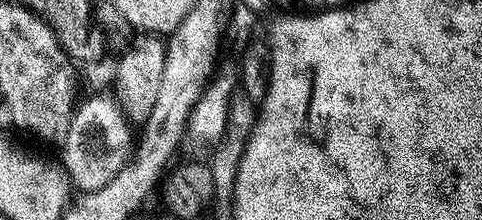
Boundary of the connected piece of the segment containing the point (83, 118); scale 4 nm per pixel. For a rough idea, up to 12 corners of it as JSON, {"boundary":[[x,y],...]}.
{"boundary":[[84,98],[61,144],[90,193],[124,170],[132,124],[114,98]]}

